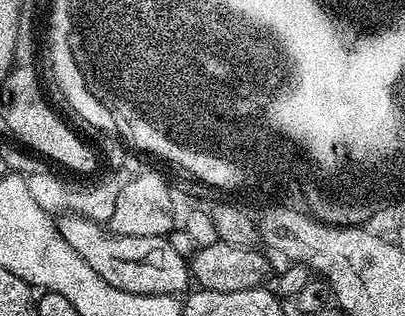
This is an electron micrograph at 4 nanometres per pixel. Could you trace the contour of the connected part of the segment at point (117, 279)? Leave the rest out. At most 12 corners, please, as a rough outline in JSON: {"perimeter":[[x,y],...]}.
{"perimeter":[[59,215],[64,242],[128,294],[181,297],[187,257],[166,236]]}

